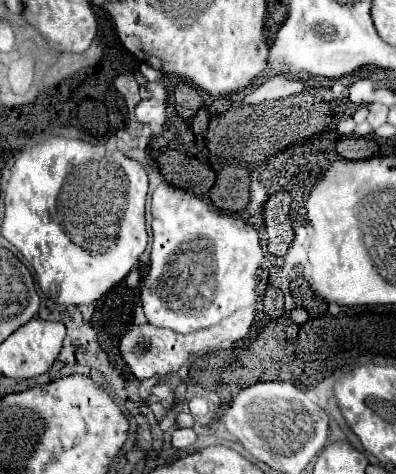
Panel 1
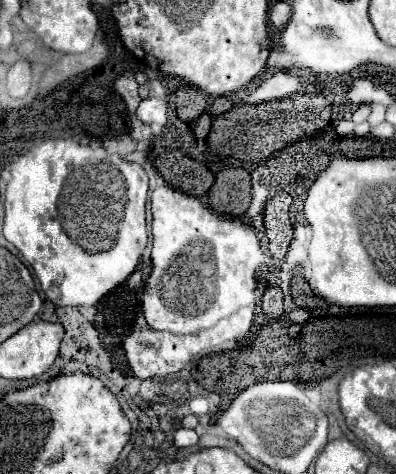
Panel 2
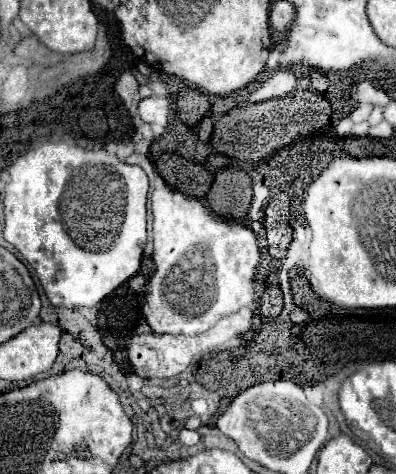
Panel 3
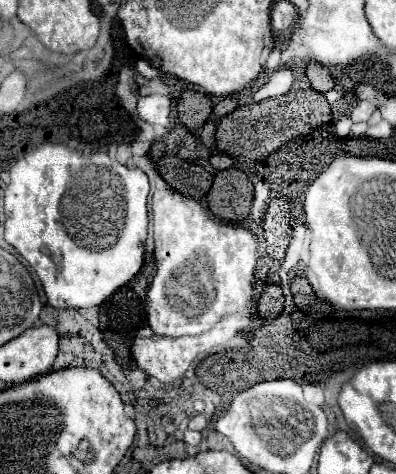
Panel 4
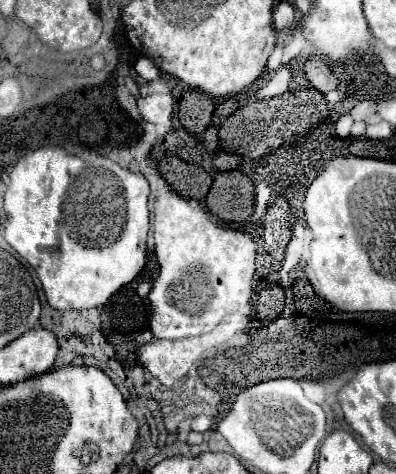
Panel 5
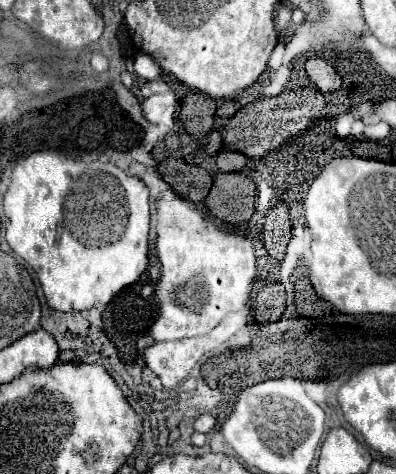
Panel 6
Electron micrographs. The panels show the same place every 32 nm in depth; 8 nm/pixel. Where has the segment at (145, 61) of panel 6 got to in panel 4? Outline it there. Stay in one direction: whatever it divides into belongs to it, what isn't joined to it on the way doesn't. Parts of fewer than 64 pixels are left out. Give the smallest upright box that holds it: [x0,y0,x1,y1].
[135,58,159,79]

